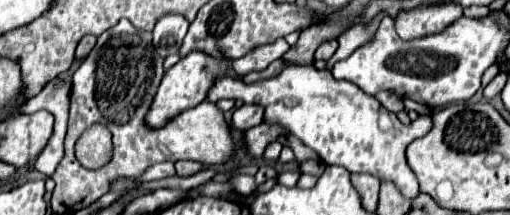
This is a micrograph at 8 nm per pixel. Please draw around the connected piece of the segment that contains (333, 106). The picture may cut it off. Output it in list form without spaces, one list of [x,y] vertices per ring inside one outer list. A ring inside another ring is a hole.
[[[290,65],[276,77],[262,79],[250,85],[242,83],[242,79],[238,77],[220,77],[210,87],[206,99],[210,101],[210,97],[218,97],[218,100],[240,99],[244,103],[264,105],[264,121],[280,123],[290,133],[300,137],[300,141],[304,141],[318,153],[322,163],[340,165],[350,173],[370,173],[378,179],[394,181],[400,193],[408,199],[414,199],[420,193],[418,179],[408,167],[404,151],[414,139],[430,131],[433,124],[429,115],[419,115],[407,129],[402,127],[396,129],[394,135],[388,135],[378,127],[382,105],[374,97],[362,93],[362,89],[350,85],[350,81],[336,81],[330,71],[318,71],[314,69],[314,65]]]

